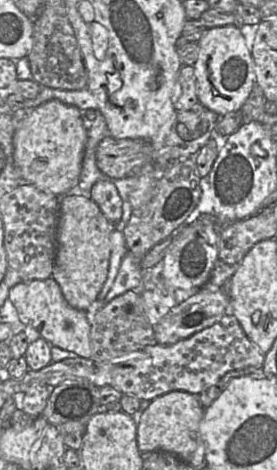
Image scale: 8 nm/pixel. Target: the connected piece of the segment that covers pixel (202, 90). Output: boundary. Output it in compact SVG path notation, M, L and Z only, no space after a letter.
M234 24L213 27L207 29L198 41L194 64L198 102L219 116L240 110L255 84L252 53L246 46L240 27Z

